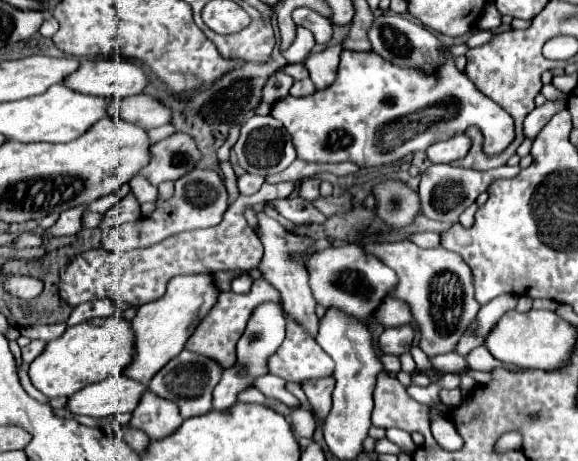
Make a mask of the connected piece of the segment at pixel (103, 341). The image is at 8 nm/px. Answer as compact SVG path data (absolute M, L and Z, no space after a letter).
M110 315L106 319L86 321L68 327L62 337L48 341L42 355L30 363L30 379L38 391L46 397L72 397L90 383L104 381L112 375L124 373L124 369L134 361L134 331L130 321L120 315Z

